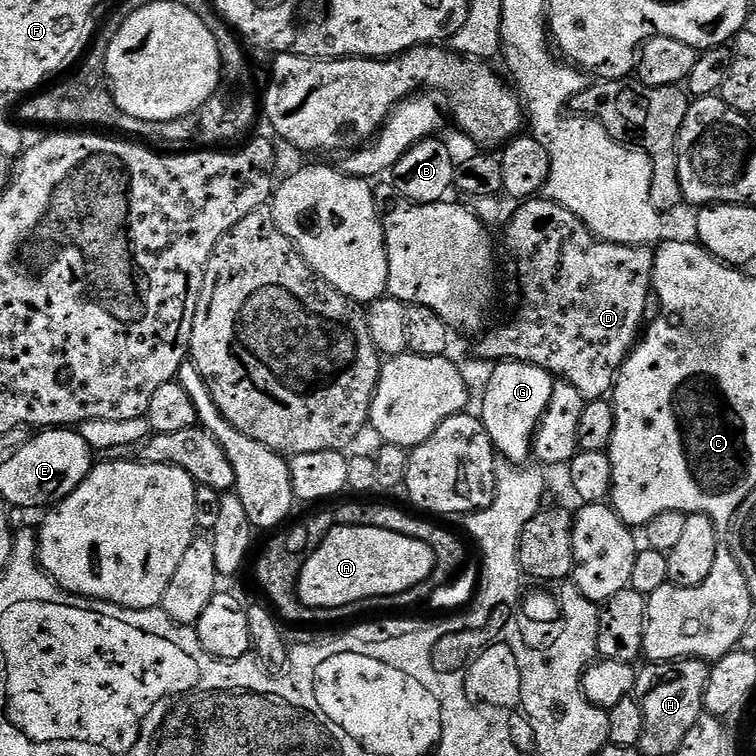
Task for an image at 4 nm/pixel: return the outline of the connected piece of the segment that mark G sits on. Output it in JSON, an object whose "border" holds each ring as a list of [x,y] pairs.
{"border":[[[506,360],[495,365],[496,368],[488,376],[488,385],[484,388],[484,401],[480,404],[478,415],[484,423],[486,434],[490,434],[492,446],[505,461],[523,465],[524,459],[532,456],[532,438],[536,435],[536,428],[552,397],[552,385],[554,377],[549,372],[542,370],[533,364],[518,362],[517,360]]]}

